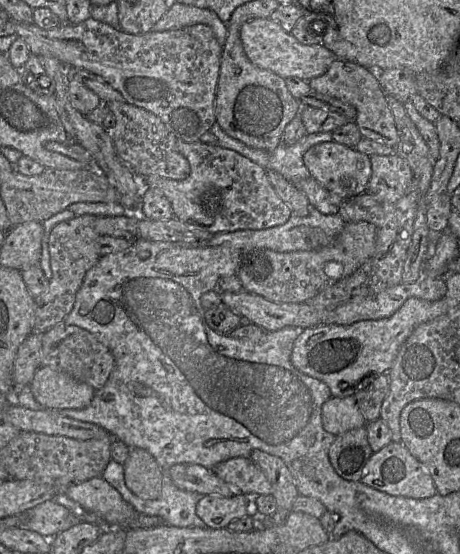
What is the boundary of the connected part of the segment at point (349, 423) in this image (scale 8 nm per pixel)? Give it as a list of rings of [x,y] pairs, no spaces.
[[[353,396],[330,397],[322,405],[321,416],[324,430],[334,436],[364,427],[367,423]]]

